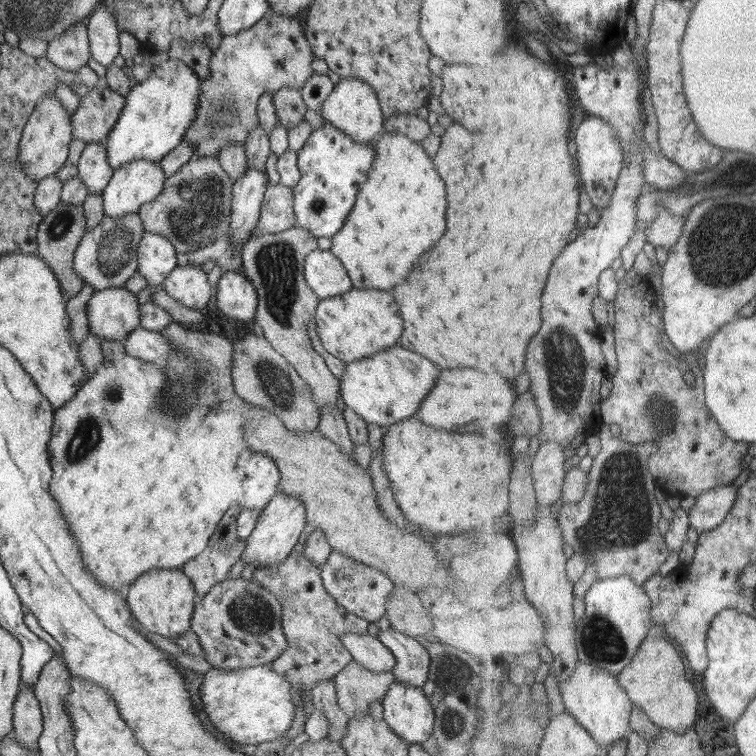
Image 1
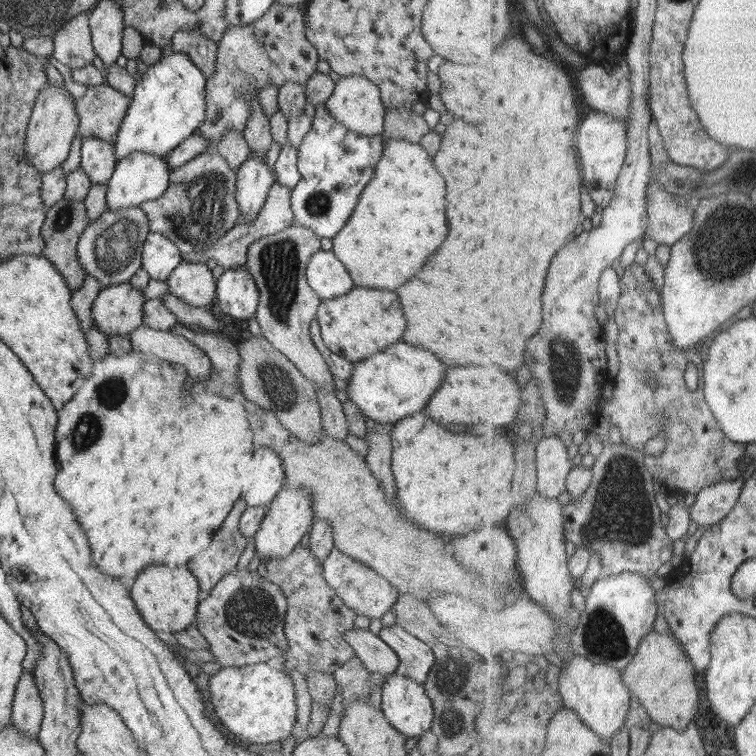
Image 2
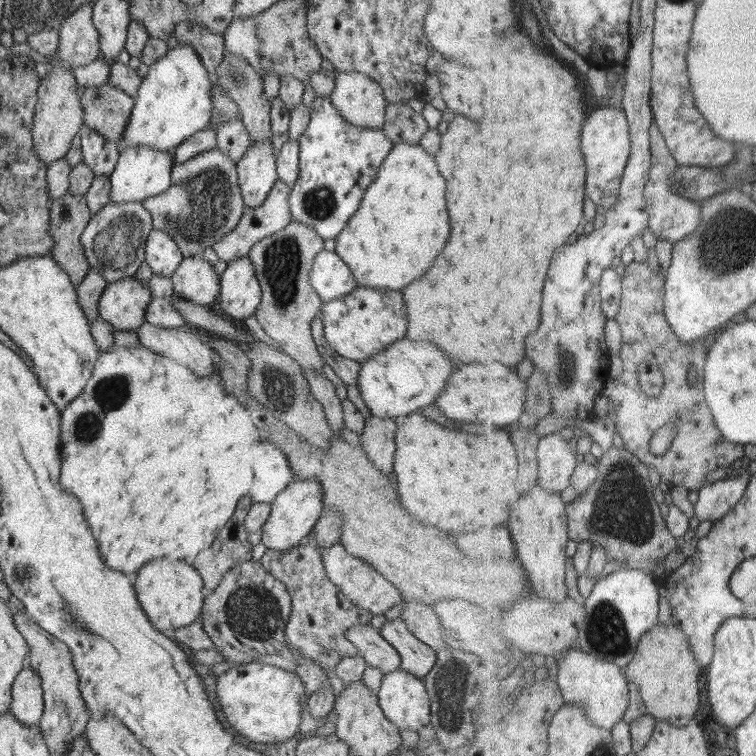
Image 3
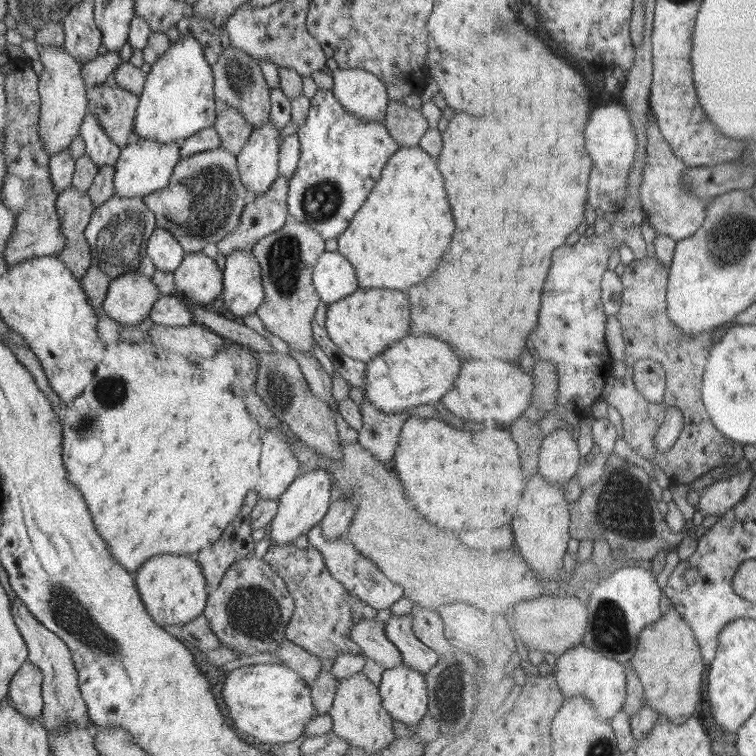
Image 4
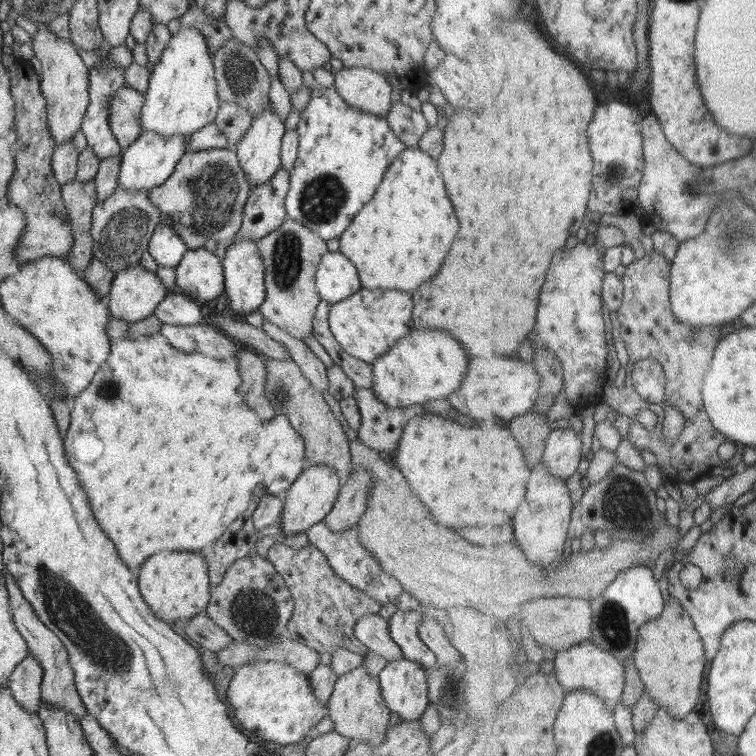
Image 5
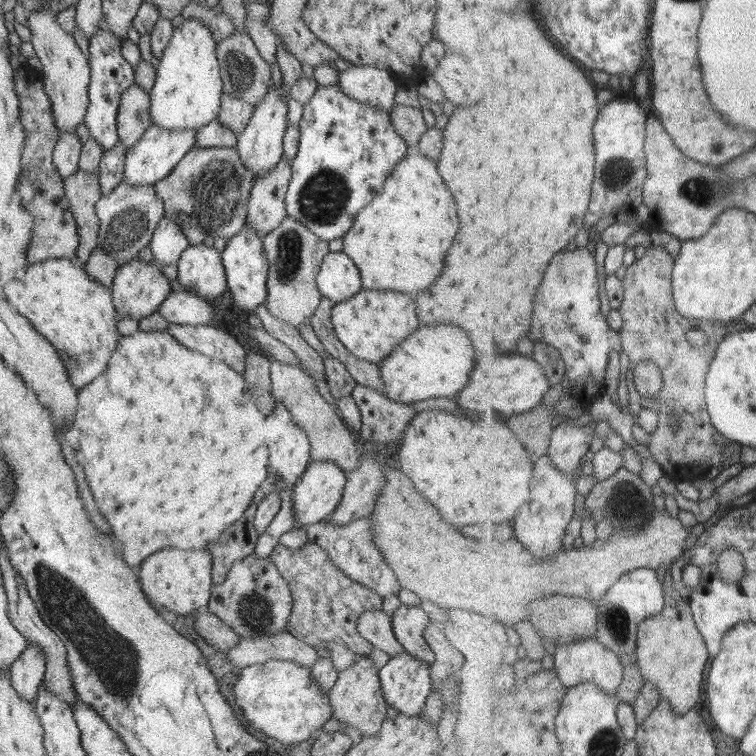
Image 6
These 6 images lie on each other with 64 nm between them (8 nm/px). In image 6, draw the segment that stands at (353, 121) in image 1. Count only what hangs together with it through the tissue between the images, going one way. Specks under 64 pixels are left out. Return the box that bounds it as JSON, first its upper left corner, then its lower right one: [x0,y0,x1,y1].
[338,66,399,112]

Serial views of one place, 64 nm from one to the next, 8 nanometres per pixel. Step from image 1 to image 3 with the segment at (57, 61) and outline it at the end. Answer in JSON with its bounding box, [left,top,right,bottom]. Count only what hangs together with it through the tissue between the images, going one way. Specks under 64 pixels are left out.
[57,1,100,67]

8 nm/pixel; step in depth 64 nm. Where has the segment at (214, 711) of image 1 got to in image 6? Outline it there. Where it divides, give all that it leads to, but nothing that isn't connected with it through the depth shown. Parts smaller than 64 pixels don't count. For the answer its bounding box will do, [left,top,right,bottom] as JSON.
[231,658,333,744]

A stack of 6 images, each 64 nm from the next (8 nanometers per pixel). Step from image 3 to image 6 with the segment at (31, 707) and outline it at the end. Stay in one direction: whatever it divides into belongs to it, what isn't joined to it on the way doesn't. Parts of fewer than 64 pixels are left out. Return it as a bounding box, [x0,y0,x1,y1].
[9,644,46,702]

